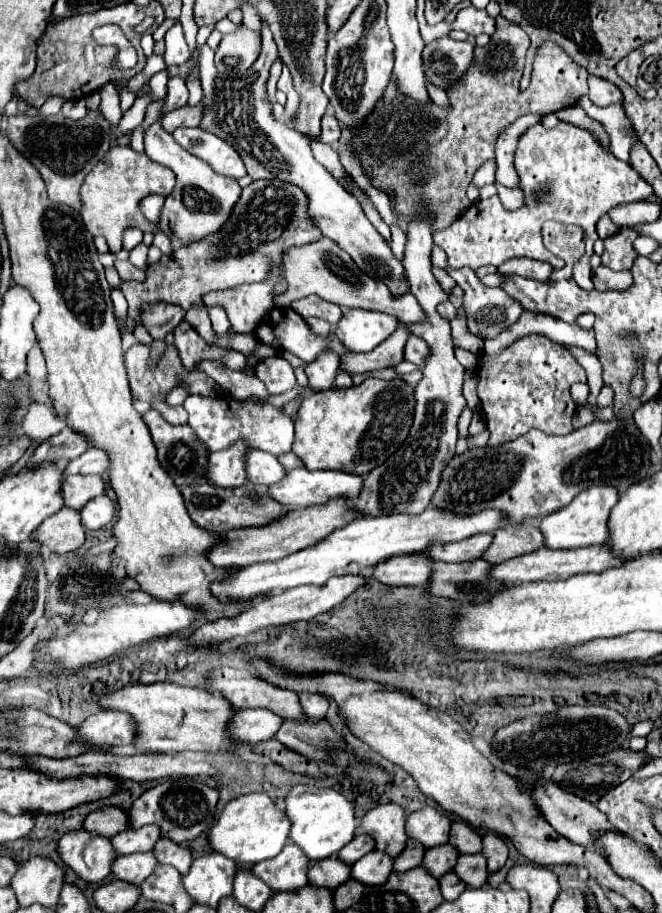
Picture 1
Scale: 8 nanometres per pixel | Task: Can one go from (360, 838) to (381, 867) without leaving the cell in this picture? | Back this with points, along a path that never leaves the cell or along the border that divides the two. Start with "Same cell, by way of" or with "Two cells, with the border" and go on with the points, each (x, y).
Two cells, with the border (351, 866), (353, 865), (353, 863), (356, 863), (359, 859), (361, 859), (361, 857), (367, 855), (367, 853), (376, 850)

